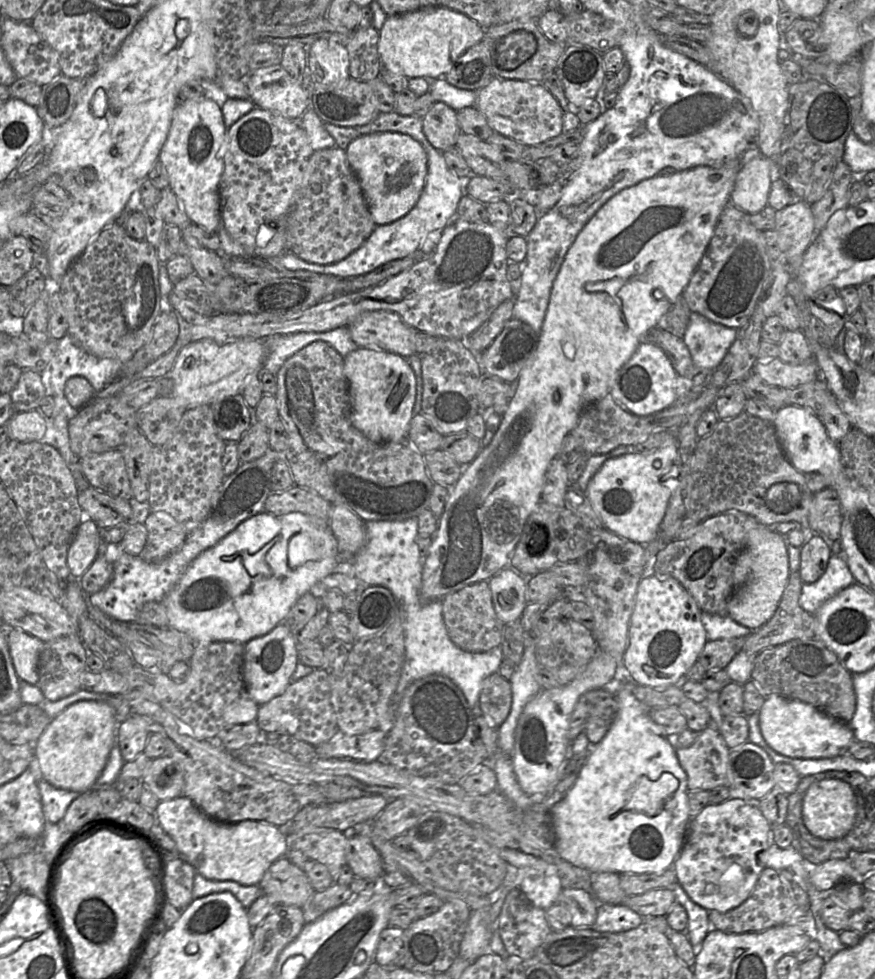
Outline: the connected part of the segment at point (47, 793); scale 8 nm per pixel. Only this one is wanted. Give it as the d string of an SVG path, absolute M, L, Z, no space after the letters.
M44 778L39 781L38 787L41 795L43 814L46 822L49 823L61 822L70 804L83 794L82 792L57 788Z

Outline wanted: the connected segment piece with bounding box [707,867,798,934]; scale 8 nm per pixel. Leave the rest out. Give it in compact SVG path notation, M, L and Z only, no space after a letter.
M765 867L750 896L738 907L727 912L707 910L711 927L726 933L741 934L745 932L761 932L772 927L780 926L790 918L798 907L791 892L775 869Z

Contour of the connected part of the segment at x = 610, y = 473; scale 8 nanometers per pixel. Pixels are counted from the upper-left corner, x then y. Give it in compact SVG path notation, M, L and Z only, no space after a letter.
M669 435L665 442L651 453L636 452L606 460L589 481L586 494L608 530L646 546L658 537L660 525L673 494L674 480L678 481L680 478L681 473L678 470L680 464L682 462L677 437Z

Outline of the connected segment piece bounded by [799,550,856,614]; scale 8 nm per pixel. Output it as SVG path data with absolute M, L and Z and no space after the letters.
M841 551L832 555L824 574L814 583L803 583L799 605L810 614L815 614L819 608L841 590L856 583L848 564L847 554Z

